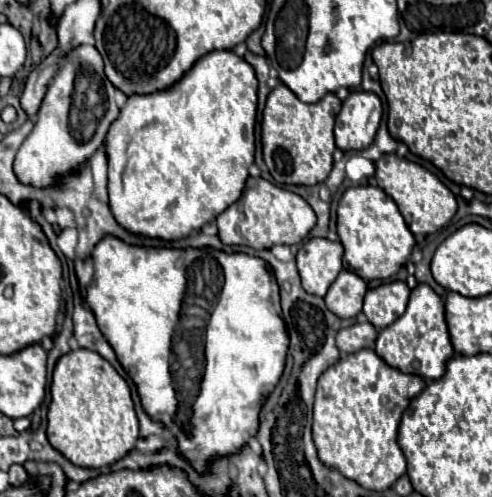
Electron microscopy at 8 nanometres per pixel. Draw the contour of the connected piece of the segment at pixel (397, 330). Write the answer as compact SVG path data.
M419 284L411 292L405 314L379 332L375 352L389 366L393 366L405 374L417 374L417 376L427 378L427 380L437 380L445 374L445 364L455 352L453 352L451 342L449 342L443 302L431 290L431 286Z

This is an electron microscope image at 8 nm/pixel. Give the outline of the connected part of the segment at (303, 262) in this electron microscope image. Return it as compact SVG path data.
M311 238L297 252L297 270L301 284L309 294L323 296L335 282L341 266L343 246L327 238Z

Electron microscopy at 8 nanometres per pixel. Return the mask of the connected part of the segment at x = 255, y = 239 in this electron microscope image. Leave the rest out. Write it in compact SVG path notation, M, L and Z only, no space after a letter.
M249 178L243 198L217 216L219 238L223 244L227 246L239 244L255 250L273 248L277 244L287 246L301 244L313 226L315 226L315 212L301 196L285 188L279 188L263 178Z

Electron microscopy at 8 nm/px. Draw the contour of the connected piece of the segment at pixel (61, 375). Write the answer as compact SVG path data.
M75 350L59 358L53 370L47 440L73 466L103 468L135 448L139 422L135 416L129 384L91 350Z

